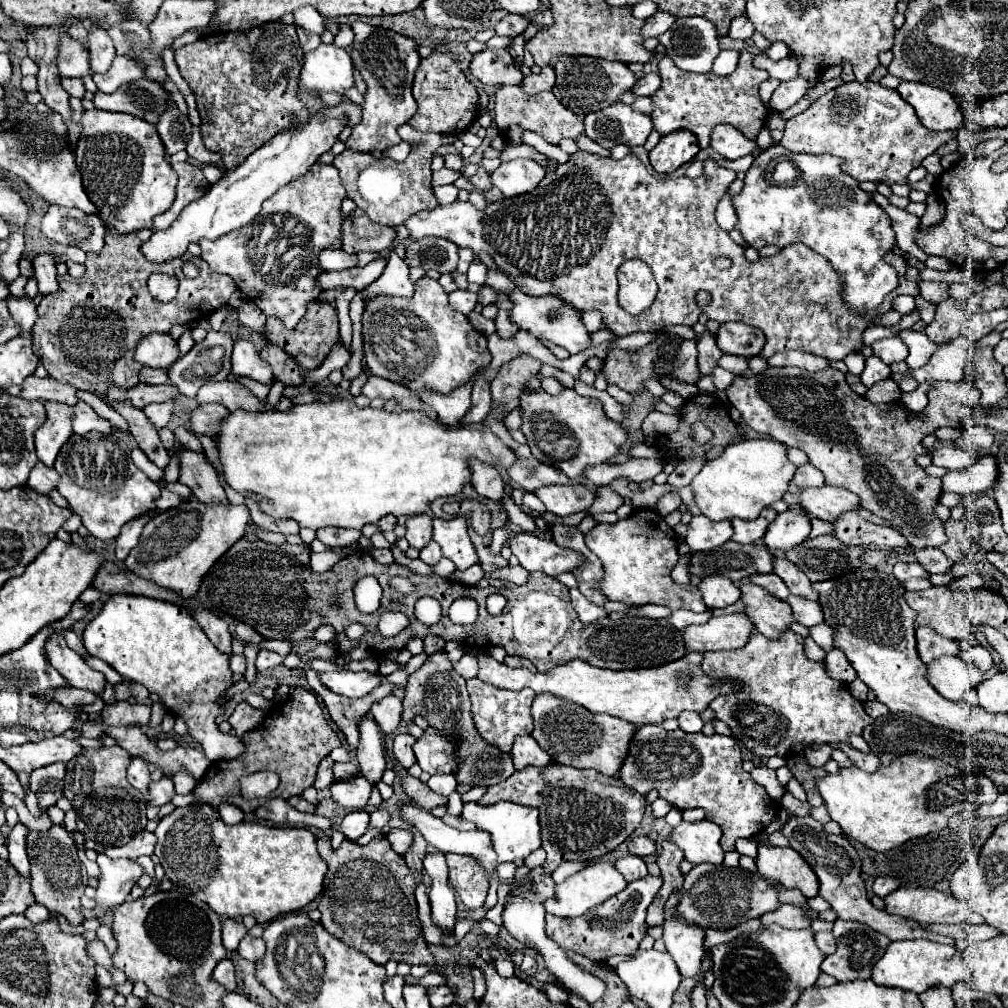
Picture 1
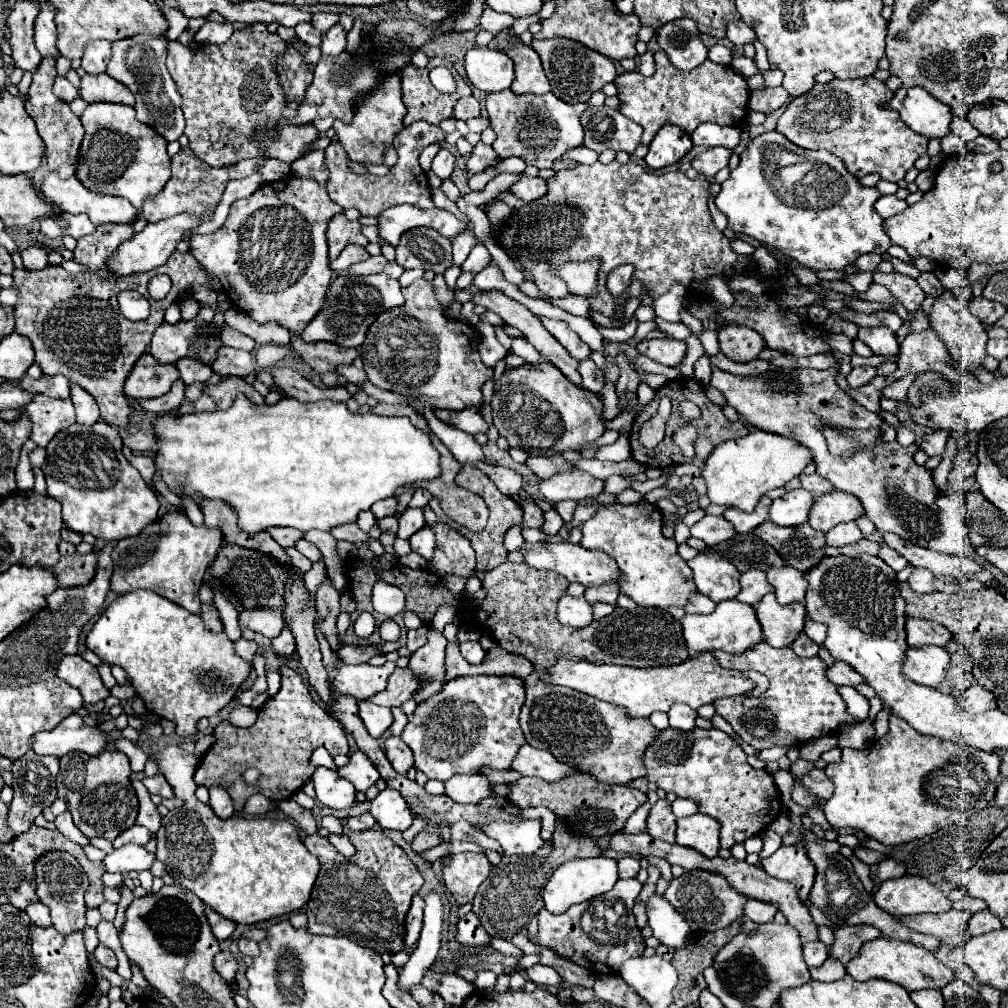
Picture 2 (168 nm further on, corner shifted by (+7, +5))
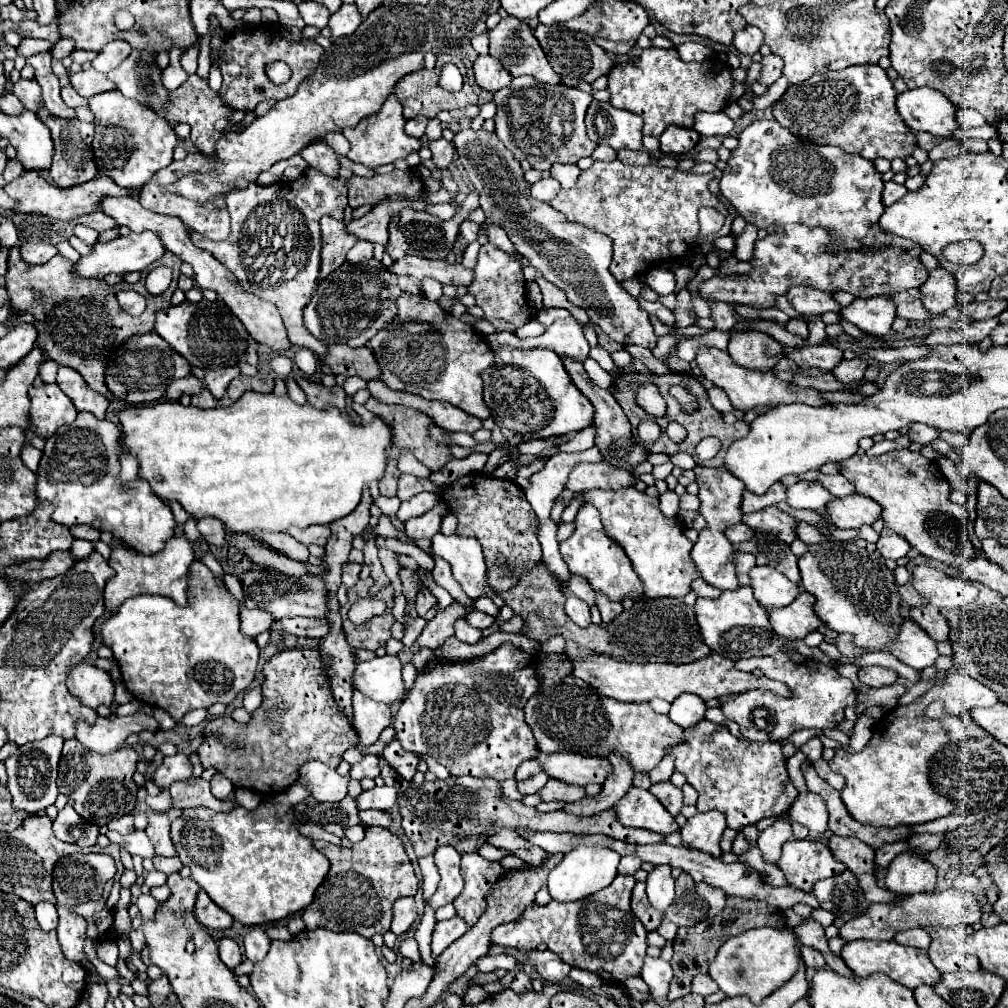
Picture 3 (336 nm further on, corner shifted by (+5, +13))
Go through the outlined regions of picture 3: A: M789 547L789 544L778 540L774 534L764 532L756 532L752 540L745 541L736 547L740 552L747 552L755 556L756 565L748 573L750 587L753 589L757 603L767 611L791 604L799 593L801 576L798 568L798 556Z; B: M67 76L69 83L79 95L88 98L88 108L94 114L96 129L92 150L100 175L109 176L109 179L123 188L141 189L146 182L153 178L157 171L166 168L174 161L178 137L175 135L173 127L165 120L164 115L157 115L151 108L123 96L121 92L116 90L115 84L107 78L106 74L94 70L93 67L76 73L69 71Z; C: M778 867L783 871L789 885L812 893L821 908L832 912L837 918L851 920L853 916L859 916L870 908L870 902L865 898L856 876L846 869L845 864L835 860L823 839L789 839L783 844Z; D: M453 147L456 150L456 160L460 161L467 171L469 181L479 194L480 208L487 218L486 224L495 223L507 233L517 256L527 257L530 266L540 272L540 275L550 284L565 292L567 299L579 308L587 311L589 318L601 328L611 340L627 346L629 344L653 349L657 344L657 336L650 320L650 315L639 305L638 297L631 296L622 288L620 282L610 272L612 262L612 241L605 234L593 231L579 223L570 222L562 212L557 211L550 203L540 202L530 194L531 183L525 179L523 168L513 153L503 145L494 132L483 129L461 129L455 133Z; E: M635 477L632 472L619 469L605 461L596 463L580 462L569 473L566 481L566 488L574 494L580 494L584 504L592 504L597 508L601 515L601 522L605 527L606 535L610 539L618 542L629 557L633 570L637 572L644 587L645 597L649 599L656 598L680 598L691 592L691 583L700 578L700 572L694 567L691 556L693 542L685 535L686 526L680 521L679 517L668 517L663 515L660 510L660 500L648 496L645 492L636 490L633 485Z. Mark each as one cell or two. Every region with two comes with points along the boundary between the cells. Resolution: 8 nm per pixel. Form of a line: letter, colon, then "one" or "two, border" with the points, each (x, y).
A: two, border (755, 565), (774, 567), (799, 588)
B: two, border (115, 89), (96, 93), (88, 99)
C: two, border (846, 869), (837, 875), (819, 879), (812, 886), (812, 892)
D: one
E: two, border (632, 487), (623, 487), (621, 489), (593, 488), (579, 493)

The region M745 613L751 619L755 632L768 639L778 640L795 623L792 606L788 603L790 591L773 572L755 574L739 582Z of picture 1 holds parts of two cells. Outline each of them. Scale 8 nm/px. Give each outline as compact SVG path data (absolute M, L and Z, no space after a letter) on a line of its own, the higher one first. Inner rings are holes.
M773 572L765 573L765 574L755 574L749 577L751 584L762 587L770 592L770 594L774 595L774 597L778 597L778 599L782 599L782 601L788 600L788 597L791 596L790 591L786 587L786 584L782 582L782 579L775 575Z
M750 580L739 582L739 588L746 605L745 613L751 619L755 632L762 633L768 639L778 640L795 623L788 600L774 597L762 587L751 584Z

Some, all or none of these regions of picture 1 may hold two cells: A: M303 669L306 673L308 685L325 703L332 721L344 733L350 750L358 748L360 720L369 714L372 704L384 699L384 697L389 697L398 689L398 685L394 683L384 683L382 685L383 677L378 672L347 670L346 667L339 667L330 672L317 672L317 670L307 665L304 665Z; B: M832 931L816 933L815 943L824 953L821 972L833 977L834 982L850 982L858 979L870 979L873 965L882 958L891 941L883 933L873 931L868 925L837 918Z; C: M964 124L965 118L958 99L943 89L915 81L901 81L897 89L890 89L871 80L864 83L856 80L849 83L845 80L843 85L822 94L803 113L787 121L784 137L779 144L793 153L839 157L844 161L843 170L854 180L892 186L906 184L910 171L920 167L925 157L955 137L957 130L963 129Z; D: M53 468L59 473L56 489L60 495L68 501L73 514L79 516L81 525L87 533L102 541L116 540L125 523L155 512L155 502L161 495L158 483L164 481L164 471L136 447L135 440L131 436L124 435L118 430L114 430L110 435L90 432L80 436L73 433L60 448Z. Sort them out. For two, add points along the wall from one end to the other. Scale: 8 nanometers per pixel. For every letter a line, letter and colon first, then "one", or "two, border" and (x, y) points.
A: two, border (319, 672), (320, 679), (333, 692), (344, 696), (360, 697), (380, 685)
B: two, border (830, 932), (833, 934), (836, 947), (832, 954), (825, 957)
C: two, border (897, 89), (923, 126), (955, 133)
D: two, border (135, 447), (130, 451), (130, 459), (157, 484)

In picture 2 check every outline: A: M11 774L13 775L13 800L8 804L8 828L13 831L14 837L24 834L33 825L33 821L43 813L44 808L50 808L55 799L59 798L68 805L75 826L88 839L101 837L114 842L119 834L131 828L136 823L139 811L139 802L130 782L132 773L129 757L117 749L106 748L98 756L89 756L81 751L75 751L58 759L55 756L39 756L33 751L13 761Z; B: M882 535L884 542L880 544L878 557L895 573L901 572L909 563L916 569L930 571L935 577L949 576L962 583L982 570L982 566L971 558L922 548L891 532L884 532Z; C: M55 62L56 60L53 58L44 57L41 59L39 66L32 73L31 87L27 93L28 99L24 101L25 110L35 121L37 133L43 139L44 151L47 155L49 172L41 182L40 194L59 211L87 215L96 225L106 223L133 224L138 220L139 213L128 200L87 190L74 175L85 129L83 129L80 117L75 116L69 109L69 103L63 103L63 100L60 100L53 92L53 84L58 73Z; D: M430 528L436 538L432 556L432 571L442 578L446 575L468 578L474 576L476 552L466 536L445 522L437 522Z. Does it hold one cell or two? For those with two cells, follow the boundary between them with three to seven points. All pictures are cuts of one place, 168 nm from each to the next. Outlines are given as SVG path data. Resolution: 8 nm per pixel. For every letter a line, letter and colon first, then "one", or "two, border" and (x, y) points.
A: two, border (60, 759), (59, 769), (55, 777), (55, 788), (58, 797)
B: two, border (883, 543), (894, 549), (908, 562)
C: two, border (49, 171), (56, 170), (63, 177), (74, 175)
D: one

